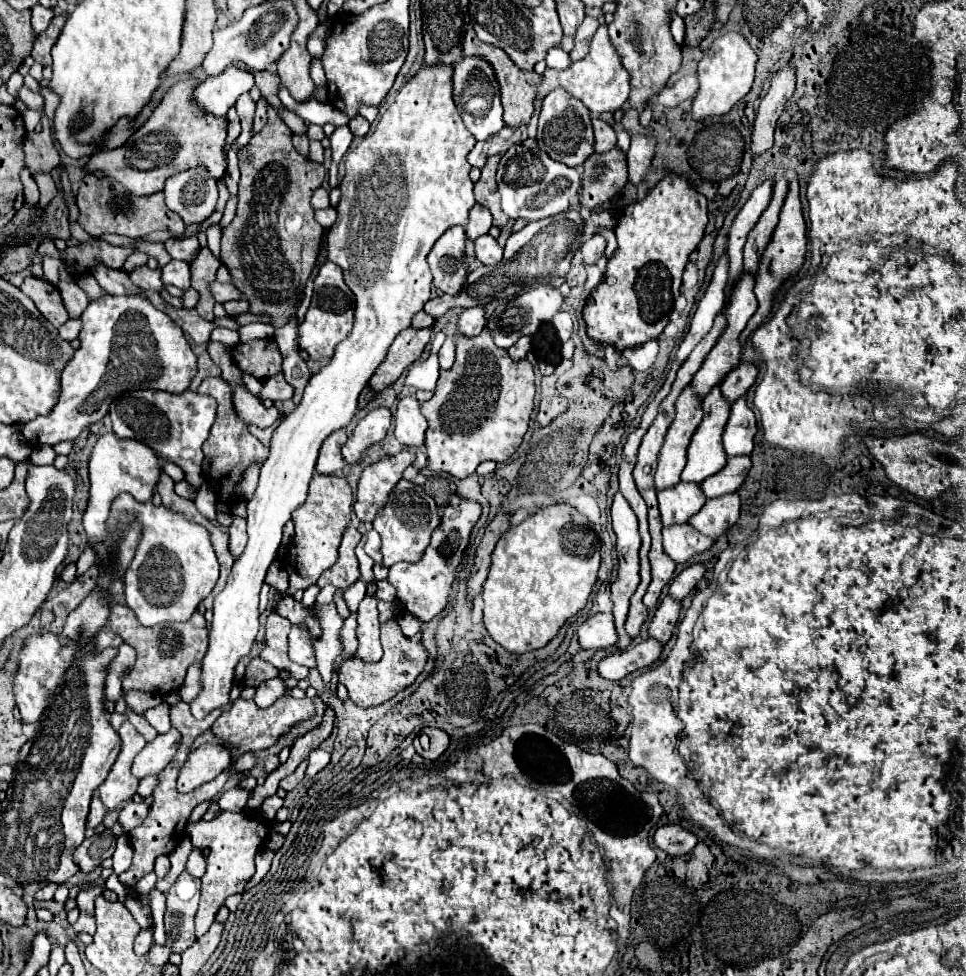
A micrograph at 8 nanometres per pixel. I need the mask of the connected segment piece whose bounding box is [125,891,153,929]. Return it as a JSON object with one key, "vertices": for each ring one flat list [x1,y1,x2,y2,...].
{"vertices":[[127,891,125,906,141,928,147,929,153,925,152,913,147,901,147,894,138,894,138,898,135,900]]}

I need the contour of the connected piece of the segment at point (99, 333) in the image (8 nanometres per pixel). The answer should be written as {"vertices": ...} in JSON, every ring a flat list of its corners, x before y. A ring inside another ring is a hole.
{"vertices":[[105,293,89,303,81,323,81,347,63,369,59,403,49,415,37,417,23,427,23,435,31,443,55,445,65,439,77,439,85,427,109,413,109,405,117,395,135,389,183,393,197,373,197,357,185,333,163,311,155,309,145,295,117,297]]}

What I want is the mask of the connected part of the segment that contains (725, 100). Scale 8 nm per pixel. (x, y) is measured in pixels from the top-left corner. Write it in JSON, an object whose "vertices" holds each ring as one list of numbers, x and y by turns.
{"vertices":[[729,31,717,37,699,61,699,91,693,99,693,117,697,121,713,115,725,115,741,97,745,97,755,79,757,53,741,31]]}

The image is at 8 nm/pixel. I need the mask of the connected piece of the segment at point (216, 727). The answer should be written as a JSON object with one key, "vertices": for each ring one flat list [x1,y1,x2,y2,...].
{"vertices":[[293,697,279,699,271,707,267,707,267,709,255,707,253,701,237,699,229,711,221,713,221,717,213,723,211,729,213,729,215,735,219,735,221,739,237,745,239,751,245,753,245,751,271,747,283,733,289,731,289,727,293,723,297,723,301,719,309,719,313,715,313,711,315,711,315,707,313,707,313,703,307,697,305,699,293,699]]}

